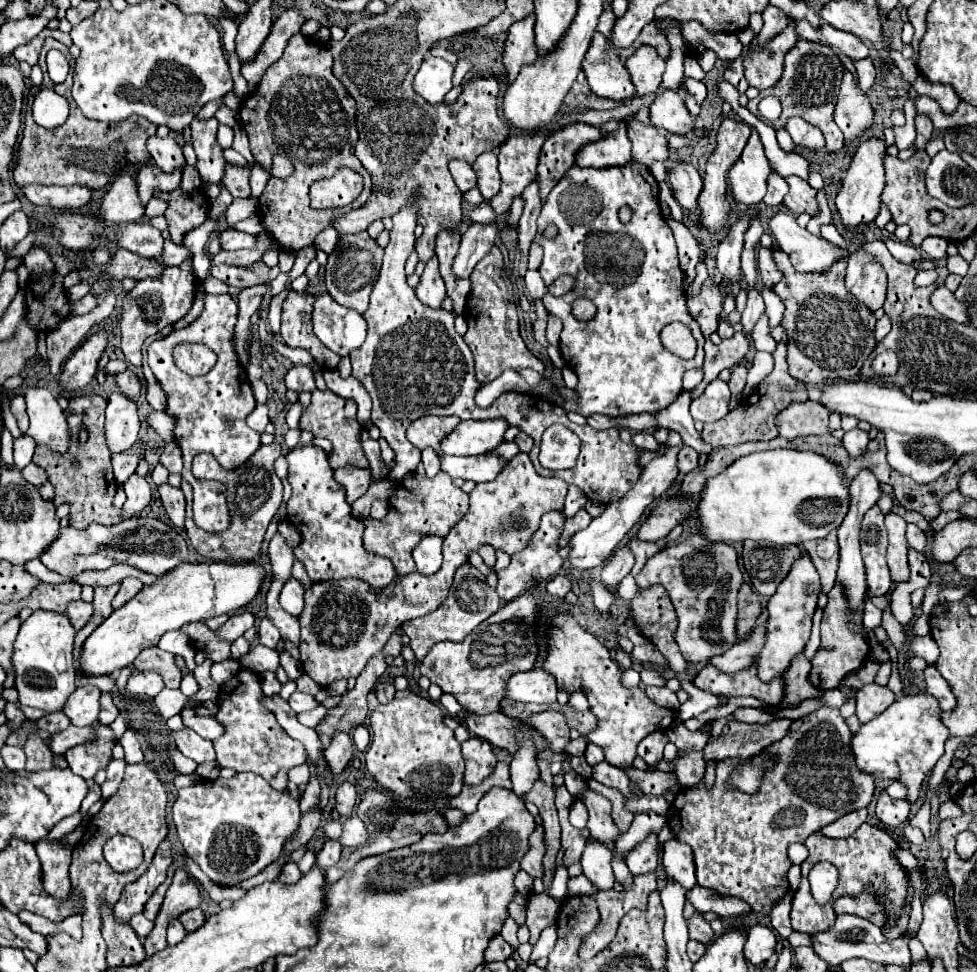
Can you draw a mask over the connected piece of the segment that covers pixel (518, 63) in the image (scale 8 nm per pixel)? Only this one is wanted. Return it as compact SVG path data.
M529 14L527 18L515 22L509 28L509 38L505 44L505 54L503 54L503 64L509 74L509 82L519 74L523 64L531 64L537 60L537 46L535 46L535 16Z

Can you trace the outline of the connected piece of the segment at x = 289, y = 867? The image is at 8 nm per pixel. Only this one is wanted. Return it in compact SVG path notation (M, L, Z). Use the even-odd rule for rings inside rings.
M291 860L285 862L285 866L283 866L281 874L279 874L279 880L285 882L285 884L295 884L295 882L299 882L299 878L301 878L301 872L299 872L297 864L291 862Z

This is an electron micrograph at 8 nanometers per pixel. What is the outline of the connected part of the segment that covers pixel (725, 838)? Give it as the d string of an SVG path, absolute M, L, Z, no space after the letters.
M821 706L815 712L795 720L789 734L765 750L765 754L775 754L777 762L773 762L773 770L765 774L761 794L737 794L735 790L725 790L725 778L729 778L729 770L737 764L737 760L729 758L717 762L717 780L711 790L707 790L703 782L695 788L681 790L675 802L669 806L667 824L677 840L693 848L697 884L725 896L741 898L755 912L769 914L773 904L789 890L787 870L791 868L791 860L787 856L787 846L791 842L805 842L805 838L809 838L821 826L827 826L853 810L867 808L875 794L873 778L869 778L869 774L861 774L857 766L853 766L849 738L851 730L839 716L839 710Z

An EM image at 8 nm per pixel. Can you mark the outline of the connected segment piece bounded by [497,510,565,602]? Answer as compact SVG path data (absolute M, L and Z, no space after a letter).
M557 510L547 512L541 518L541 526L539 526L537 534L533 536L533 542L521 554L511 556L511 564L505 570L499 570L497 572L499 574L497 594L505 602L515 600L517 596L521 596L527 590L533 590L537 584L553 578L559 572L559 568L563 566L563 558L559 556L559 538L561 538L561 532L563 532L563 524L565 524L563 512L557 512Z

